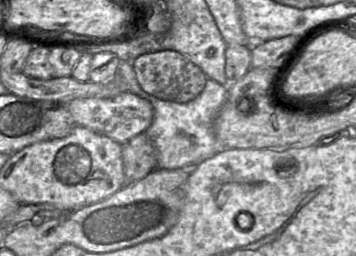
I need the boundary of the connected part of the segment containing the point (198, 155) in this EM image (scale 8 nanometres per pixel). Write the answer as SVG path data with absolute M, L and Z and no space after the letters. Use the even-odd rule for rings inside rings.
M121 62L118 71L116 73L116 76L119 76L120 79L122 79L123 83L126 84L128 86L128 92L143 98L147 101L149 101L153 107L153 120L152 123L150 125L150 127L145 131L145 134L150 138L150 140L153 142L155 149L156 149L156 155L157 155L157 168L158 169L163 169L163 170L175 170L175 169L180 169L180 168L186 168L186 169L193 169L194 167L196 167L198 164L200 164L201 162L211 158L212 156L214 156L215 154L217 154L218 152L220 152L222 149L235 149L235 148L222 148L215 136L215 131L214 131L214 120L217 117L218 113L220 112L221 108L224 106L224 104L227 102L227 95L228 95L228 86L226 85L221 85L218 82L207 78L204 90L200 93L199 96L197 96L195 99L187 102L187 103L175 103L175 102L171 102L171 101L166 101L166 100L162 100L162 99L158 99L148 93L146 93L139 85L137 78L136 78L136 74L133 68L133 65L130 62Z

